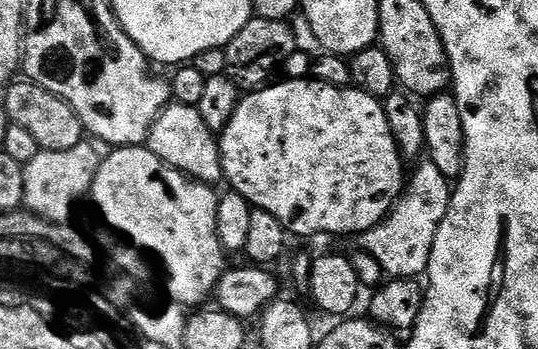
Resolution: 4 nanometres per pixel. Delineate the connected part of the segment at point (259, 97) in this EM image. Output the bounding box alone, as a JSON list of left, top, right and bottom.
[218,76,405,236]

